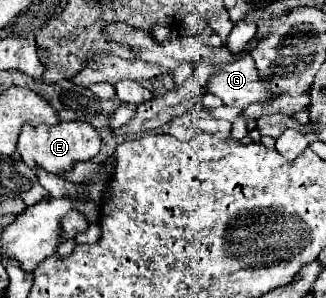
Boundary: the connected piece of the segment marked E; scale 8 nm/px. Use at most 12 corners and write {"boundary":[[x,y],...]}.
{"boundary":[[84,121],[26,125],[22,161],[54,175],[100,151]]}

